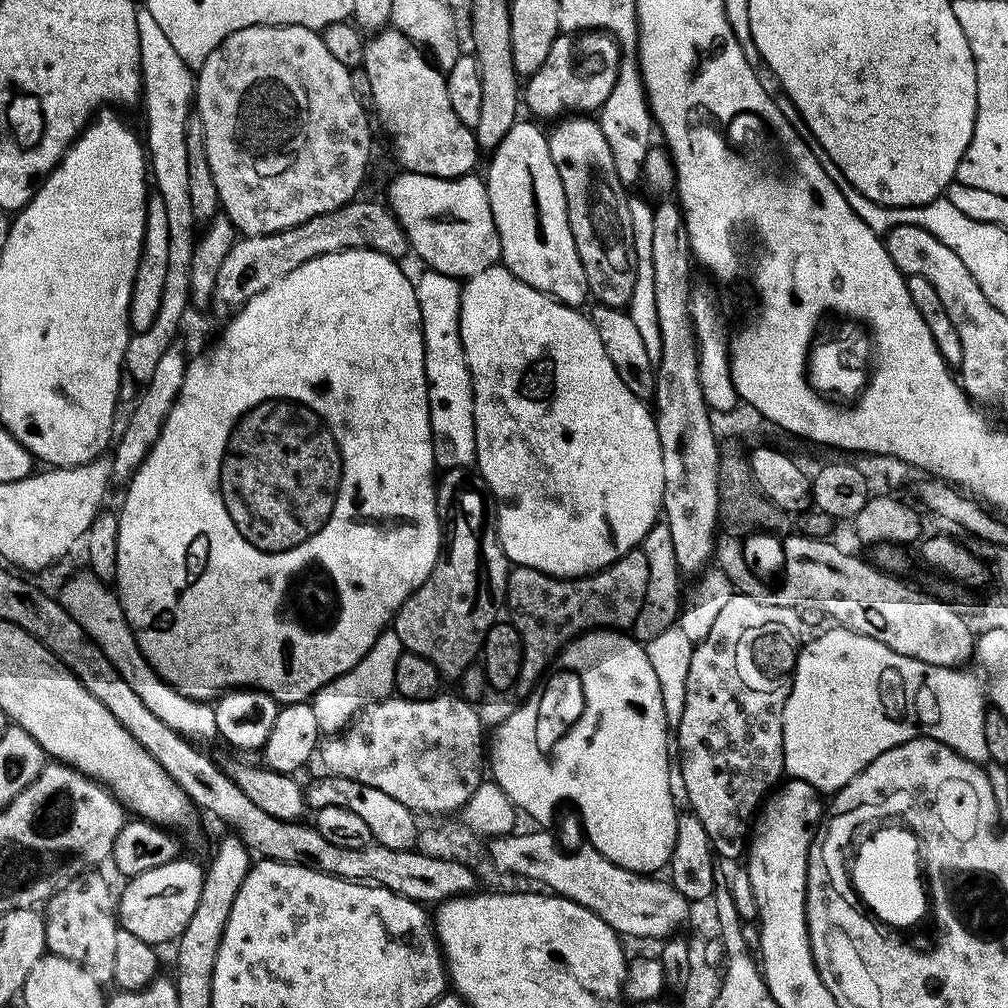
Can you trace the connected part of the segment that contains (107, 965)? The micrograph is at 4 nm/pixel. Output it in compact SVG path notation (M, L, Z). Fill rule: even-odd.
M89 870L83 876L76 876L66 886L62 886L59 890L46 901L42 908L42 915L44 917L44 946L51 955L61 956L67 960L73 960L75 964L81 966L89 972L93 978L102 986L108 986L113 983L113 976L115 974L115 954L117 953L117 929L118 929L118 900L114 895L114 888L107 884L102 877L99 876L99 871Z

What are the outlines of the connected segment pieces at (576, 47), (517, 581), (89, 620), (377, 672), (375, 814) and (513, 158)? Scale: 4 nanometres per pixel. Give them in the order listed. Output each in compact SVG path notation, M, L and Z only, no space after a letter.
M607 32L560 34L541 68L527 77L522 88L523 103L533 112L533 117L541 116L536 118L547 122L555 121L561 114L595 113L610 98L619 69L620 45Z
M633 550L609 568L594 572L591 576L565 578L548 576L533 568L513 567L508 573L508 591L506 593L506 612L509 612L510 623L516 628L521 640L521 670L515 683L515 691L527 694L540 683L548 670L548 665L555 660L561 648L571 644L578 636L593 630L628 630L633 627L638 612L646 598L646 584L650 569L643 550Z
M81 570L77 576L70 577L61 586L60 592L58 591L58 599L61 606L70 614L70 618L74 618L74 622L78 622L78 626L82 626L82 630L86 630L88 637L100 647L102 654L106 654L106 658L110 658L114 670L118 670L121 678L130 685L130 690L134 690L134 694L138 694L138 698L142 698L146 710L150 710L150 714L154 714L154 718L166 722L166 726L170 726L170 730L174 730L180 736L185 736L191 741L215 741L217 739L218 722L216 721L215 707L211 703L195 700L182 694L174 686L166 683L149 666L148 660L136 645L134 634L126 622L126 614L120 605L120 597L105 581L99 580L87 570Z
M385 630L349 672L316 691L310 703L318 718L321 733L335 734L344 731L369 704L393 695L394 666L403 651L404 647L396 631Z
M321 775L321 780L316 780L306 788L306 804L309 809L315 810L326 806L342 806L342 810L350 810L366 822L373 841L382 846L390 846L390 850L415 849L418 834L416 834L417 813L411 812L398 798L390 798L382 790L374 790L374 786L366 786L362 782L354 782L354 778L341 776Z
M517 119L510 134L490 153L492 161L488 164L486 183L500 239L500 259L503 267L508 268L514 278L526 282L526 286L534 286L534 290L564 304L580 306L584 299L589 299L590 293L582 258L578 258L578 246L574 246L574 234L570 234L562 178L558 178L554 158L550 158L545 129L528 120Z

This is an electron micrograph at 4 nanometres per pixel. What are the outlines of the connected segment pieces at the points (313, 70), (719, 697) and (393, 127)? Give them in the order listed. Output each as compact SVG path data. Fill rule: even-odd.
M252 25L230 34L214 49L198 69L194 80L194 112L202 122L202 134L206 142L206 162L210 162L210 174L214 174L214 186L218 186L218 198L223 215L227 216L237 233L244 236L261 236L298 226L318 214L338 210L342 205L357 199L364 175L368 172L368 159L372 156L372 132L368 129L369 113L358 104L350 86L349 69L326 50L323 35L304 25Z
M735 594L719 611L706 638L695 645L690 659L686 702L682 720L674 729L674 744L680 747L680 780L692 807L689 808L691 815L702 822L713 853L719 859L743 857L758 809L785 775L784 707L792 689L792 674L796 671L798 643L792 628L799 626L800 614L795 608L770 606L767 602Z
M385 27L371 38L373 40L369 39L364 46L363 67L373 86L374 116L376 112L381 126L388 131L388 136L392 139L392 148L400 159L399 167L405 172L417 172L447 180L453 180L455 176L469 175L475 169L472 167L475 166L478 155L476 133L458 122L458 114L454 114L454 109L450 106L445 73L425 55L421 45L415 44L410 37L396 28Z

